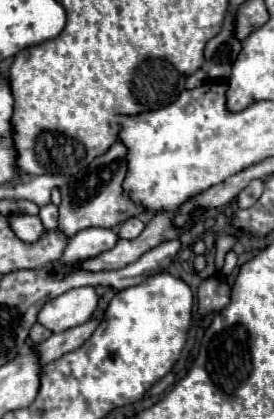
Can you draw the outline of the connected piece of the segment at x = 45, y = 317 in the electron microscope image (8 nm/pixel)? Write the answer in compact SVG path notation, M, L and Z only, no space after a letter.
M79 286L63 292L61 296L49 300L41 312L37 322L41 322L51 332L65 332L73 326L79 326L87 322L95 308L97 308L99 296L93 286Z

